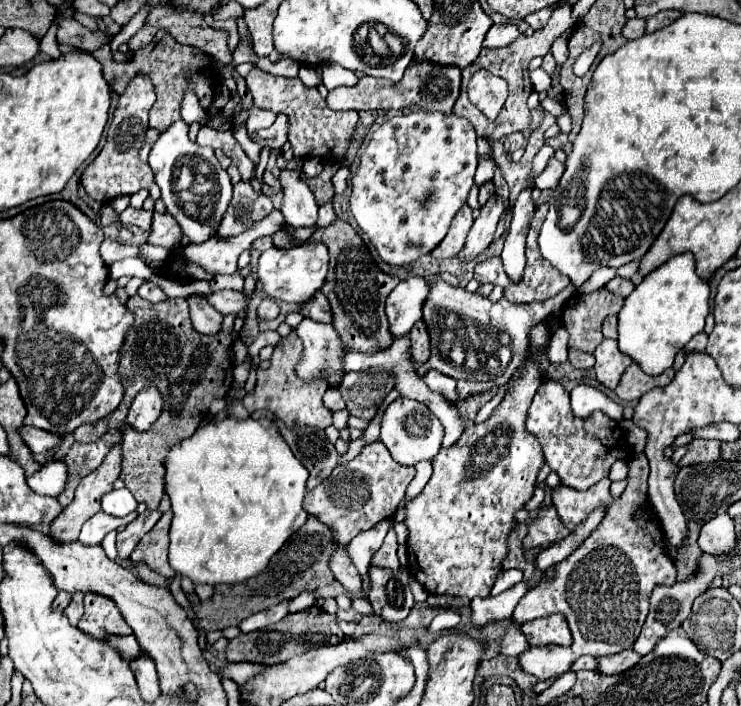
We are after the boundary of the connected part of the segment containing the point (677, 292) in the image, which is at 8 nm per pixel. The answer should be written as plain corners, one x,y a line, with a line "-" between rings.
680,253
664,265
650,271
644,281
626,297
618,313
620,351
630,355
648,375
660,375
672,367
676,353
700,331
710,313
710,287
706,279
696,275
696,259
692,253

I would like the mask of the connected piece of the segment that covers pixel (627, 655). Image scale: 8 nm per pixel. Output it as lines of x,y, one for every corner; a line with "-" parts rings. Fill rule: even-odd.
624,649
622,653
598,657
596,661
598,661
598,671
600,673
618,675
618,673
624,673
626,669
630,669
632,665
636,665
640,661
640,655
634,649

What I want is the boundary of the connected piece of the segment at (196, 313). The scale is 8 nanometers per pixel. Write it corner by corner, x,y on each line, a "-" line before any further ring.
188,295
186,301
188,301
188,307
190,307
192,325
198,333
214,335
214,333
220,331
222,315
208,303
208,299
204,295

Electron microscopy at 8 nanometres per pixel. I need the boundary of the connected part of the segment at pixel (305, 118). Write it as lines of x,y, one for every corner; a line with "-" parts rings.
250,71
246,75
246,85
254,97
258,109
286,113
290,117
288,141
296,157
318,157
322,161
338,161
350,147
354,127
358,123
358,111
332,111
326,103
320,103
320,93
316,87
306,87
298,77
278,77
266,71

